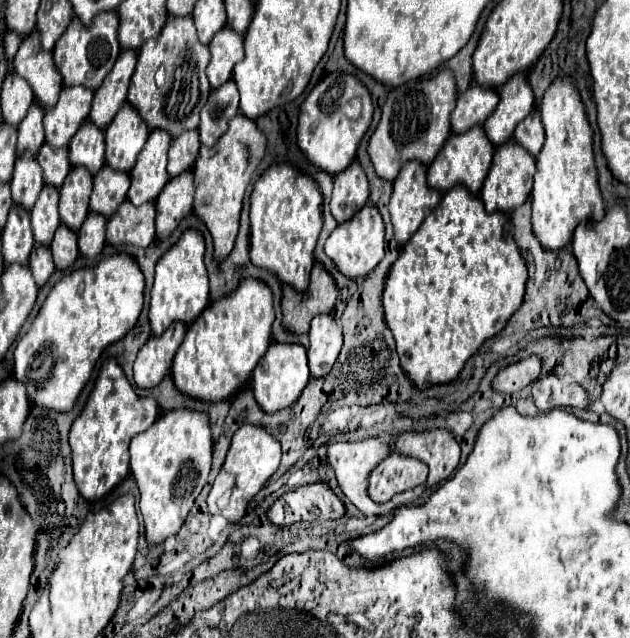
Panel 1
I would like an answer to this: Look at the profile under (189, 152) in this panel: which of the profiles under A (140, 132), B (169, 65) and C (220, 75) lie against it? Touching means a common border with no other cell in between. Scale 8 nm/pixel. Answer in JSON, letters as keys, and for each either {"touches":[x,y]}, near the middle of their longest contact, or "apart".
{"A":"apart","B":{"touches":[184,131]},"C":"apart"}

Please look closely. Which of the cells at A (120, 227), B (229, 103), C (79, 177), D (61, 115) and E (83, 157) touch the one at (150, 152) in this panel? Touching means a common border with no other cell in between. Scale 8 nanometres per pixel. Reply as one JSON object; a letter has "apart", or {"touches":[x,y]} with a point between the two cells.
{"A":{"touches":[138,205]},"B":"apart","C":"apart","D":"apart","E":"apart"}

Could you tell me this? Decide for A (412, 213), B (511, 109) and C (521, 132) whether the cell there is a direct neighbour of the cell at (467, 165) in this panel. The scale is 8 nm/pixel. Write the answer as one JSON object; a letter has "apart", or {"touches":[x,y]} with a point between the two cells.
{"A":{"touches":[431,185]},"B":{"touches":[489,138]},"C":"apart"}

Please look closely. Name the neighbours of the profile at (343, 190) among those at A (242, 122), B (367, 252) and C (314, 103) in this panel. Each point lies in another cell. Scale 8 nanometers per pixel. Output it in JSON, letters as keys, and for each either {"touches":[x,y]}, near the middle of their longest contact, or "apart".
{"A":"apart","B":{"touches":[353,214]},"C":{"touches":[344,169]}}

